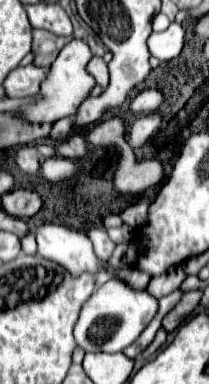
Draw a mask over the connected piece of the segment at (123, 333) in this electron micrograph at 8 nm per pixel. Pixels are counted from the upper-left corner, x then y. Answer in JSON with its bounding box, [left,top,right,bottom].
[75,280,157,352]

